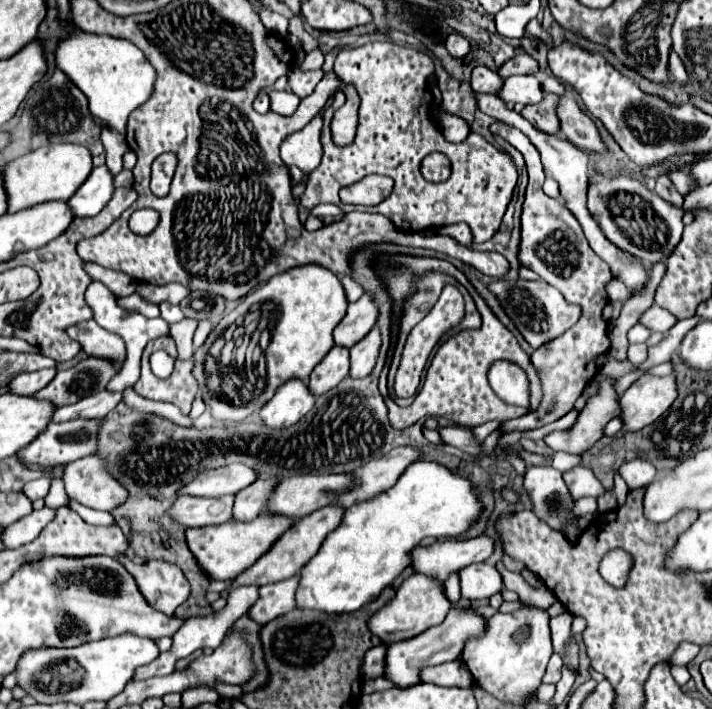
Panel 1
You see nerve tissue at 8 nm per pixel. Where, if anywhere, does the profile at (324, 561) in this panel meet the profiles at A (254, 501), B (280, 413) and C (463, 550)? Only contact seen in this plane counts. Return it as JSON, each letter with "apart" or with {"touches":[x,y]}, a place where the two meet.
{"A":"apart","B":"apart","C":{"touches":[409,553]}}

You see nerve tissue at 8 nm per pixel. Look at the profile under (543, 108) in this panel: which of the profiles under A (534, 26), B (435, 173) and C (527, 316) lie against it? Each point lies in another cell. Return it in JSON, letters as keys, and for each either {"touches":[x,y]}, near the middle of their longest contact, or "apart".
{"A":"apart","B":"apart","C":"apart"}

